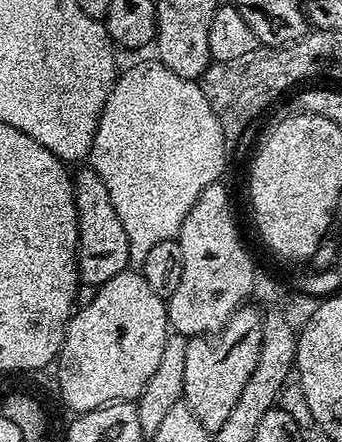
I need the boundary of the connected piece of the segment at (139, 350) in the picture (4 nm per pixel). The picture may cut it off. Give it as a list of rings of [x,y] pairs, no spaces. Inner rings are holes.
[[[128,269],[117,273],[113,281],[102,283],[97,288],[93,301],[72,314],[63,338],[63,347],[59,350],[58,398],[62,406],[68,412],[71,410],[71,413],[82,413],[98,407],[108,407],[111,403],[125,403],[138,399],[139,394],[145,389],[145,381],[153,377],[153,372],[161,361],[161,352],[165,350],[168,334],[166,302],[157,297],[157,293],[153,293],[153,288],[149,286],[149,281],[145,281],[142,273]]]

